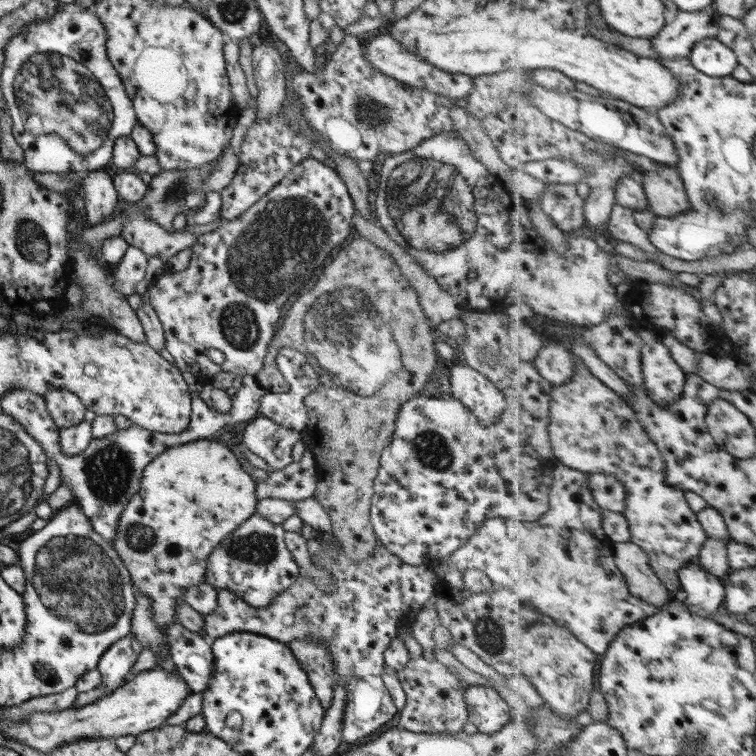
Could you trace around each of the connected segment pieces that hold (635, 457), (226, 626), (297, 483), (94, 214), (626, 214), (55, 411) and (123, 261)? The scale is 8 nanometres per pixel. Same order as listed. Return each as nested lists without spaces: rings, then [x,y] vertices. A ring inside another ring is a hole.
[[[573,353],[573,356],[576,366],[573,378],[568,383],[556,386],[550,400],[548,432],[555,452],[555,461],[587,474],[615,475],[624,482],[629,498],[627,510],[623,513],[630,526],[631,541],[647,552],[653,571],[664,582],[671,598],[679,599],[682,590],[679,571],[699,559],[704,544],[710,539],[708,532],[705,532],[697,513],[690,508],[686,492],[668,483],[667,463],[663,460],[657,444],[649,438],[649,433],[645,432],[645,425],[637,416],[635,408],[620,393],[596,377],[578,354]]]
[[[332,538],[332,543],[328,545],[322,541],[322,550],[316,556],[315,565],[318,569],[324,570],[333,576],[335,589],[329,595],[323,595],[306,577],[305,572],[301,571],[297,579],[291,583],[289,588],[280,592],[272,604],[265,608],[253,608],[245,604],[236,594],[230,590],[216,591],[216,607],[210,612],[202,615],[202,636],[211,643],[231,632],[251,632],[260,633],[273,640],[288,643],[295,639],[315,639],[319,641],[329,652],[332,660],[334,673],[341,679],[346,686],[347,696],[345,707],[343,707],[342,718],[342,740],[345,744],[357,744],[369,732],[379,730],[387,720],[391,720],[398,711],[392,704],[391,697],[381,680],[381,673],[384,669],[383,651],[387,645],[399,635],[401,628],[412,621],[420,608],[427,602],[433,594],[434,587],[438,579],[432,570],[432,563],[419,566],[404,564],[400,558],[390,553],[385,547],[376,545],[374,551],[363,560],[351,560],[347,558],[336,540]],[[334,548],[337,552],[337,560],[329,559],[327,552]]]
[[[236,446],[237,451],[232,451],[231,452],[235,455],[235,458],[237,458],[237,462],[241,465],[241,468],[243,468],[244,471],[247,471],[247,476],[251,477],[251,480],[254,480],[256,482],[256,488],[255,488],[255,498],[256,501],[263,500],[263,498],[275,498],[275,499],[282,499],[282,500],[287,500],[287,501],[302,501],[305,498],[310,498],[314,494],[314,488],[315,483],[316,483],[316,467],[315,467],[315,462],[313,459],[313,456],[311,455],[311,451],[309,451],[307,448],[303,451],[303,455],[301,460],[299,462],[292,462],[287,467],[284,467],[283,469],[279,471],[272,471],[271,473],[267,474],[267,479],[265,481],[256,481],[252,476],[251,476],[251,470],[253,466],[251,466],[248,462],[248,460],[245,458],[243,455],[243,452],[239,450],[238,446]]]
[[[104,169],[86,171],[80,180],[85,218],[92,225],[103,223],[117,210],[117,193],[110,173]]]
[[[616,204],[608,222],[610,234],[618,241],[630,243],[644,252],[659,255],[661,251],[650,242],[648,232],[635,222],[633,212],[633,209]]]
[[[52,388],[43,398],[46,411],[58,428],[65,429],[83,421],[85,408],[72,392]]]
[[[128,246],[112,273],[114,281],[111,286],[125,298],[135,293],[135,283],[143,278],[143,272],[147,268],[147,259],[148,256],[145,256],[142,250],[134,246]]]

